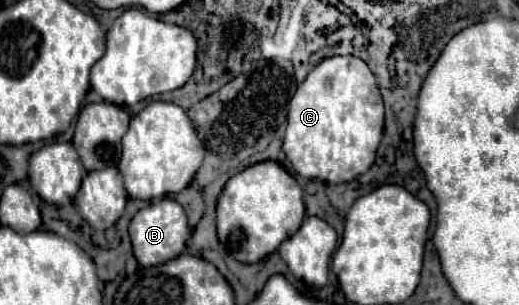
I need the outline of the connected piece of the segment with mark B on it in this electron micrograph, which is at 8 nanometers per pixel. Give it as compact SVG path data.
M163 198L157 204L151 204L151 206L139 210L129 224L133 254L139 262L139 266L143 266L143 268L163 264L175 256L183 254L189 234L191 234L191 230L187 226L187 214L185 214L183 206L179 202L175 202L173 198Z

